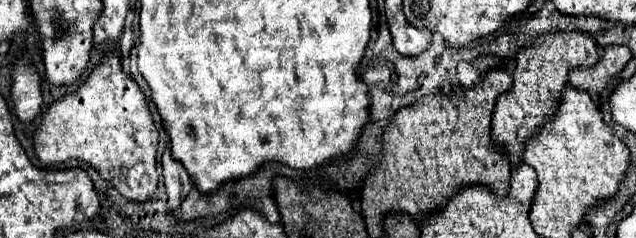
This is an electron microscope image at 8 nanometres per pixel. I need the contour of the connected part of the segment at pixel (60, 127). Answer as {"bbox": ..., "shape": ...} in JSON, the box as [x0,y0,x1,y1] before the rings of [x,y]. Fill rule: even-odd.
{"bbox":[35,56,159,202],"shape":[[[103,56],[101,64],[77,92],[49,106],[35,132],[35,152],[43,166],[61,166],[67,160],[81,160],[93,166],[121,196],[133,202],[147,202],[157,192],[157,142],[159,132],[145,96],[135,80],[121,72],[117,56]]]}

